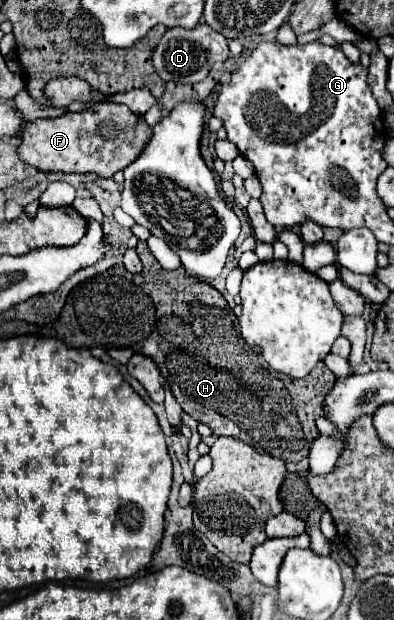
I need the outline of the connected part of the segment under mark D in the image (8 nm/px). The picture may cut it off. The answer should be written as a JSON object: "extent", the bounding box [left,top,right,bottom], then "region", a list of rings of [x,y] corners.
{"extent":[152,22,230,84],"region":[[[200,22],[192,30],[186,28],[166,30],[166,34],[160,38],[158,46],[152,52],[152,64],[156,68],[156,74],[164,82],[174,80],[176,84],[194,84],[194,82],[202,82],[208,76],[210,68],[214,64],[226,62],[228,56],[230,56],[228,40],[220,32],[212,30],[208,24]]]}

